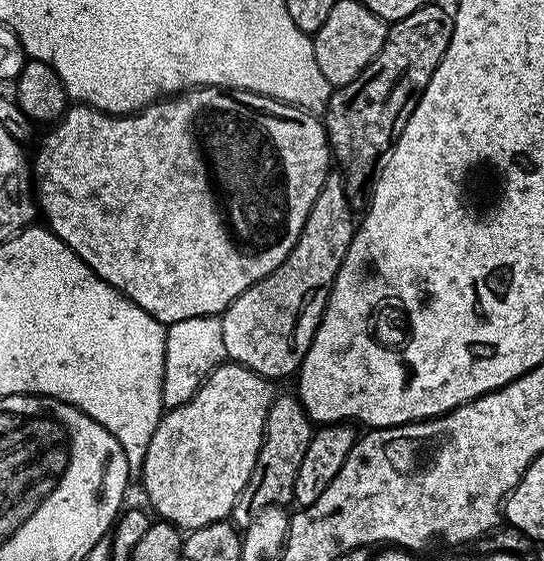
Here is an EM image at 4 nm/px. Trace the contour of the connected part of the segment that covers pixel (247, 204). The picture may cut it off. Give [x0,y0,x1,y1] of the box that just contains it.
[30,89,330,327]

